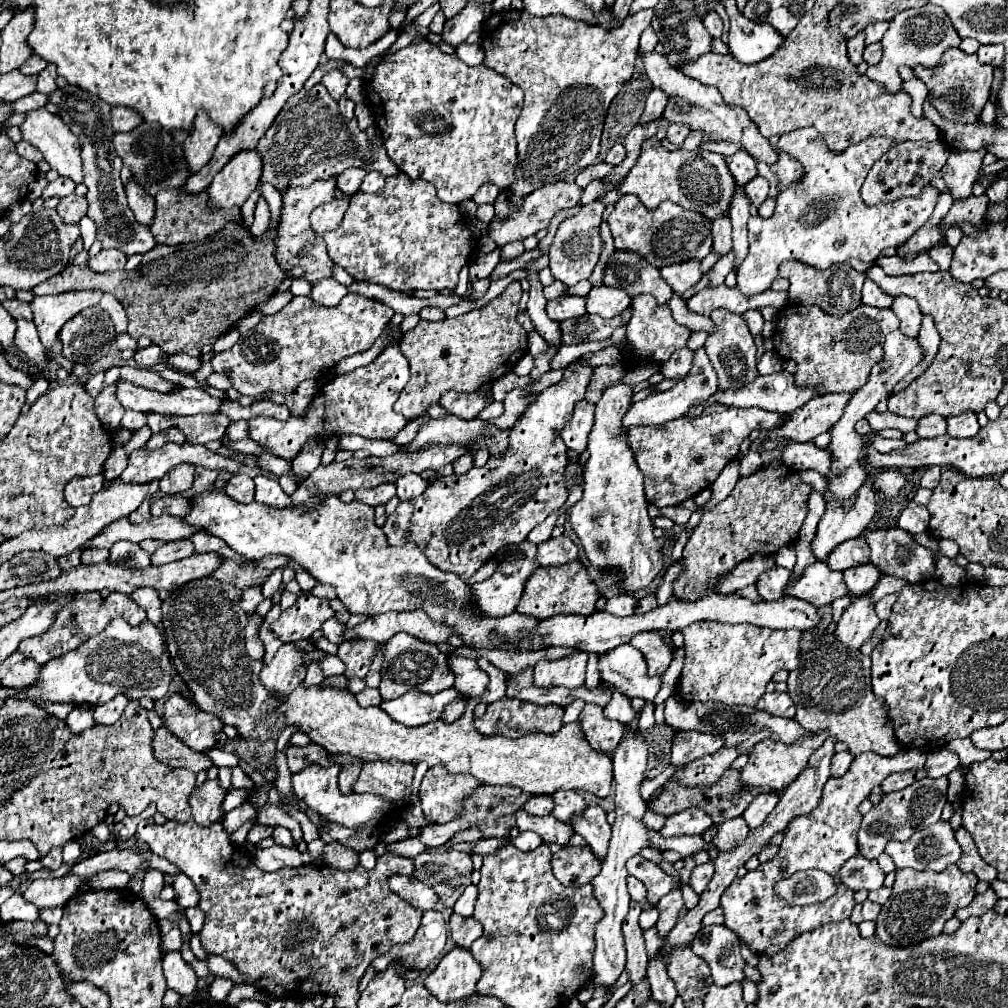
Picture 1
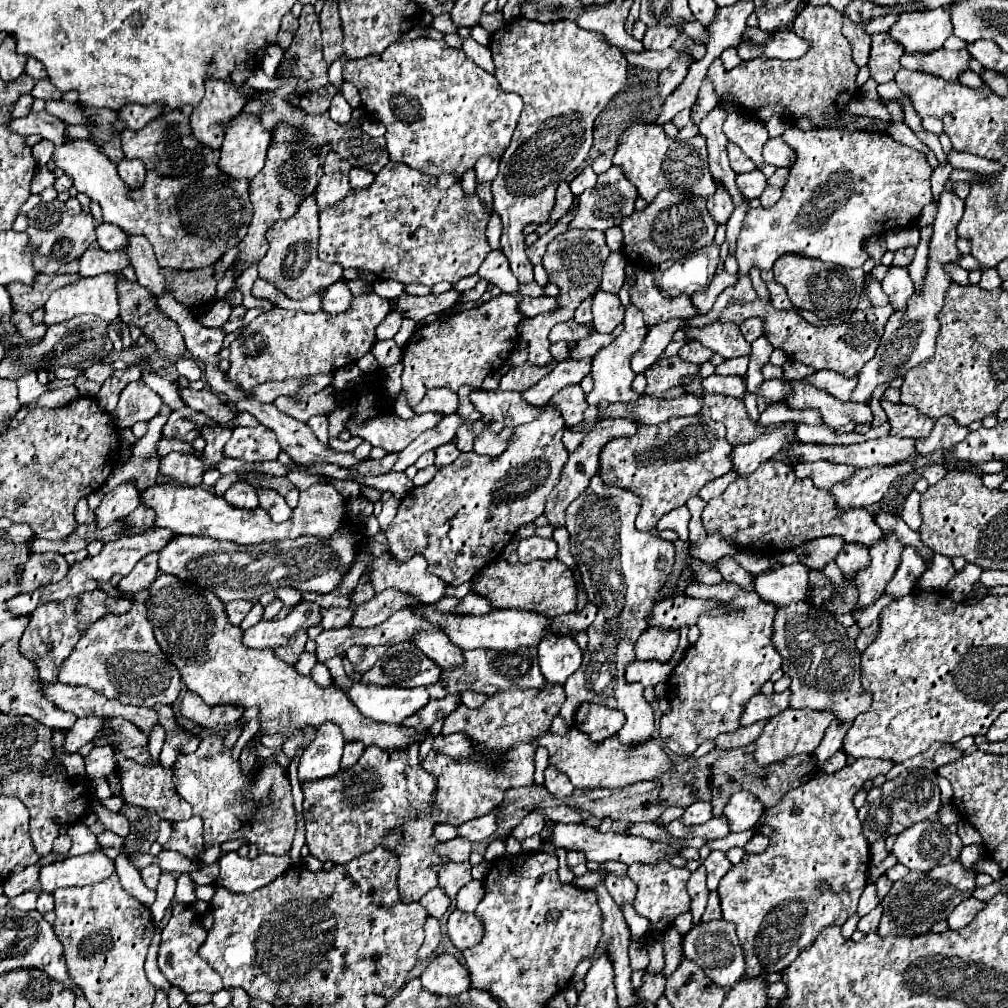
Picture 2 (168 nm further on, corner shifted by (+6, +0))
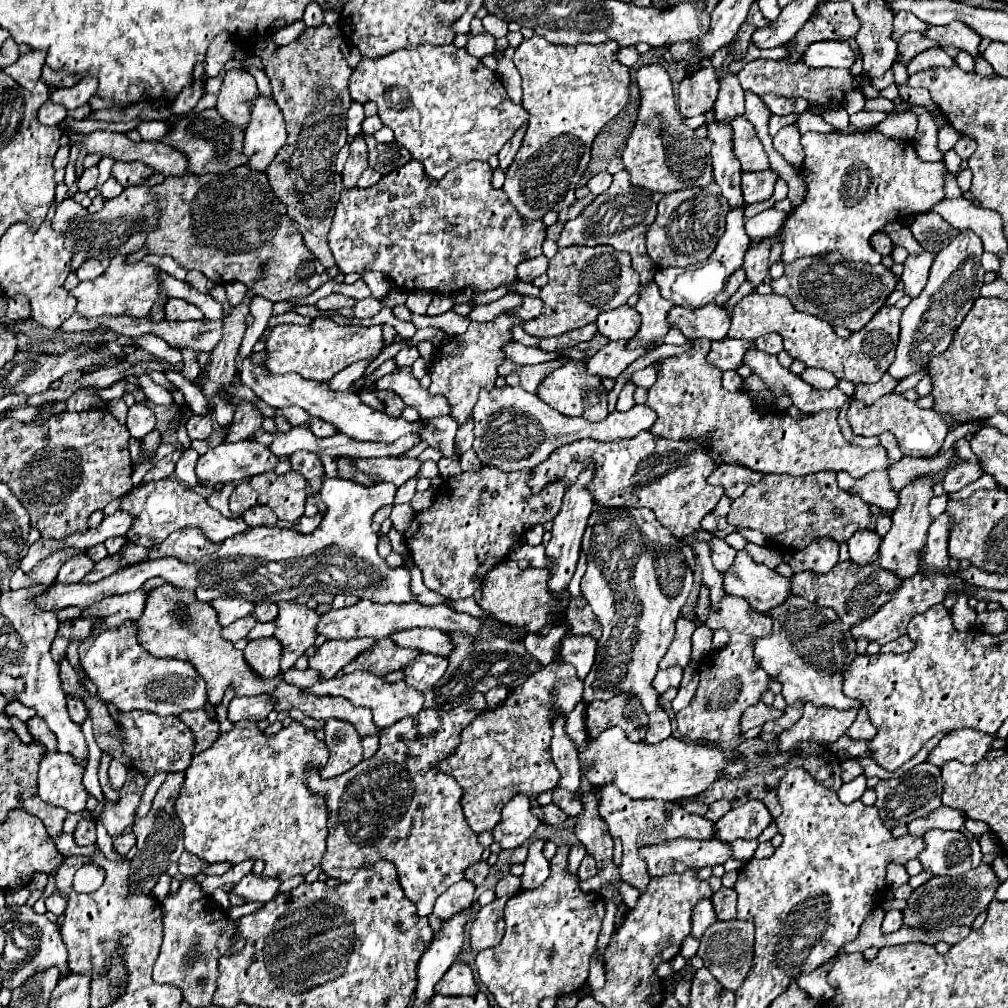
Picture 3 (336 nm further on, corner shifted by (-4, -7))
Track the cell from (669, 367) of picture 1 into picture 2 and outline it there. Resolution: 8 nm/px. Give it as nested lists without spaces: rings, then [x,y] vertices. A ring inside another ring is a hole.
[[[693,340],[693,342],[689,342],[689,344],[685,344],[685,346],[681,348],[679,358],[687,360],[687,362],[693,362],[693,364],[703,364],[703,362],[709,362],[713,354],[715,354],[715,352],[711,352],[707,346],[703,346],[701,342]]]

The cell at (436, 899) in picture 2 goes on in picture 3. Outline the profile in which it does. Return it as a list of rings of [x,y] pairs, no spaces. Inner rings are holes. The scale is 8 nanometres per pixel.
[[[459,881],[455,885],[451,885],[435,903],[433,907],[433,915],[439,917],[441,921],[451,921],[451,917],[463,913],[463,909],[473,905],[473,893],[475,893],[475,885],[471,885],[469,881]]]

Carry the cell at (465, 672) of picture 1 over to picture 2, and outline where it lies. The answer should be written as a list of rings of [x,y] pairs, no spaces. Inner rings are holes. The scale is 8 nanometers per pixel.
[[[429,630],[429,634],[417,634],[413,638],[413,644],[423,650],[425,656],[429,656],[433,662],[437,662],[441,668],[453,668],[463,662],[463,650],[457,650],[453,642],[445,636],[441,630]]]

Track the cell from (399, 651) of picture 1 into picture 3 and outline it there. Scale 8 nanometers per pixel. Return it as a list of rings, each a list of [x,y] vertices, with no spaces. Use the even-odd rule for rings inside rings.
[[[421,653],[413,659],[413,663],[409,663],[403,673],[403,681],[407,687],[413,687],[415,691],[423,693],[427,689],[431,689],[447,671],[447,659],[445,657],[437,657],[437,655],[429,655],[429,653]]]

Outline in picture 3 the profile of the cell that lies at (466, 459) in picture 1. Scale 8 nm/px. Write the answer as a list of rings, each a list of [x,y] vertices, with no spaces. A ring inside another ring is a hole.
[[[439,417],[439,419],[433,419],[431,425],[427,425],[423,433],[419,433],[419,437],[423,437],[429,443],[429,447],[439,449],[443,457],[457,459],[459,455],[455,445],[455,431],[457,431],[457,423],[453,417]]]

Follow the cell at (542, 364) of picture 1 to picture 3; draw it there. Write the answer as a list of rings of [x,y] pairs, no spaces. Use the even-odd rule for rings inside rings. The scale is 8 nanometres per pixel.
[[[611,245],[563,247],[549,261],[547,277],[549,283],[541,289],[541,299],[545,303],[543,317],[523,325],[525,333],[535,337],[555,337],[563,335],[567,329],[579,329],[587,323],[595,323],[599,313],[625,305],[627,299],[639,291],[639,275],[631,269],[631,257]]]

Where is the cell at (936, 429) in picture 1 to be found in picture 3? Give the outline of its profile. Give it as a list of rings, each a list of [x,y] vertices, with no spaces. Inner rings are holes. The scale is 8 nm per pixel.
[[[895,393],[883,395],[879,401],[875,401],[869,407],[865,407],[863,403],[853,399],[849,405],[847,421],[853,429],[853,433],[865,435],[865,437],[873,437],[883,431],[891,431],[897,437],[901,451],[909,457],[931,457],[931,455],[939,453],[939,449],[943,447],[945,435],[949,431],[949,425],[943,423],[943,419],[933,409],[921,409],[913,401],[907,401],[903,395],[895,395]]]

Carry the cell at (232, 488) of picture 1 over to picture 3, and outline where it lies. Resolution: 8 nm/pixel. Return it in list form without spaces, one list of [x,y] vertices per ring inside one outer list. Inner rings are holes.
[[[267,505],[249,507],[241,517],[247,521],[247,525],[253,525],[253,527],[259,527],[259,525],[263,525],[263,527],[273,527],[275,521],[277,521],[275,513],[273,513]]]

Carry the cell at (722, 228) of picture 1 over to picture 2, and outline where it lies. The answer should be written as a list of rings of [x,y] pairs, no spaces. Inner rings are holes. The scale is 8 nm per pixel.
[[[715,182],[717,190],[713,194],[713,198],[707,198],[707,208],[711,212],[711,216],[719,222],[719,224],[725,224],[733,212],[733,200],[729,198],[729,194],[725,192],[725,186],[721,188],[719,182]]]

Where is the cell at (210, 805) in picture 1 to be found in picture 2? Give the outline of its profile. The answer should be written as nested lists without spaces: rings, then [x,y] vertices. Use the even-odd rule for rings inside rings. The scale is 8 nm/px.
[[[211,734],[201,740],[193,754],[181,754],[173,770],[173,784],[179,796],[193,806],[195,816],[203,818],[205,848],[227,840],[245,840],[247,844],[255,844],[259,852],[275,856],[285,856],[291,850],[297,830],[297,812],[289,776],[281,766],[271,764],[245,774],[239,758],[233,758],[231,748],[225,748],[225,736]]]

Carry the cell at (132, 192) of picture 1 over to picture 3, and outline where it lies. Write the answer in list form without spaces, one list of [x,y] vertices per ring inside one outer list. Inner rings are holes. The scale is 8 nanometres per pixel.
[[[115,161],[113,169],[111,169],[113,177],[123,185],[145,185],[149,181],[149,177],[153,175],[153,169],[149,165],[143,163],[123,163],[123,161]]]

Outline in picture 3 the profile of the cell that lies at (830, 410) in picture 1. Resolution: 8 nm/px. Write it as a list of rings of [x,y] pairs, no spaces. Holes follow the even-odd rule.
[[[725,463],[711,475],[711,485],[723,485],[725,495],[731,497],[731,499],[737,499],[739,495],[743,495],[743,491],[749,485],[759,483],[761,477],[763,477],[763,473],[747,469],[745,465]]]

